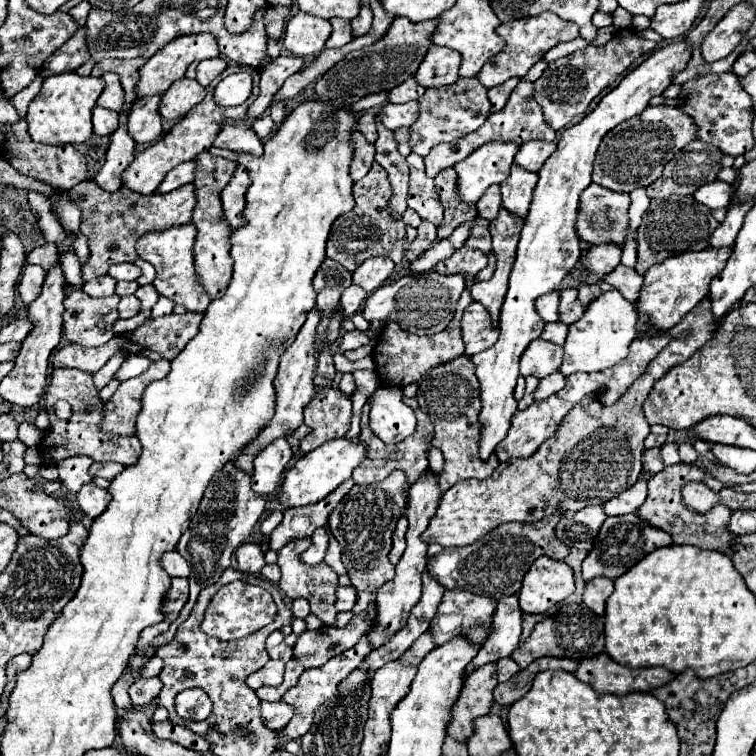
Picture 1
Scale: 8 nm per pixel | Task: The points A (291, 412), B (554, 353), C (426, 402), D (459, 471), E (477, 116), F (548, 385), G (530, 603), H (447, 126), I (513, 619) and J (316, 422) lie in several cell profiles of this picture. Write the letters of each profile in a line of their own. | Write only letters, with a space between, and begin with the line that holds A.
A
B
C D
E H
F
G
I
J

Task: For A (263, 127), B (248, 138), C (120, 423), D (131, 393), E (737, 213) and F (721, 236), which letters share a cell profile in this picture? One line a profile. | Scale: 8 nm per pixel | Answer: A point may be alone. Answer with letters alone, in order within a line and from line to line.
A
B
C D
E F

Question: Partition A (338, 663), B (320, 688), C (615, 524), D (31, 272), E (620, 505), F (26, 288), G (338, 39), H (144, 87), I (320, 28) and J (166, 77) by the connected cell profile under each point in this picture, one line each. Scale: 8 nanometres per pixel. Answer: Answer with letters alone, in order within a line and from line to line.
A B
C
D F
E
G
H J
I

